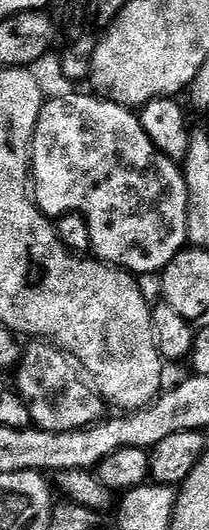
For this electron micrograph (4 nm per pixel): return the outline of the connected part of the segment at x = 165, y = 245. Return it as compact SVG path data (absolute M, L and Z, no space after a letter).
M88 92L89 94L61 94L58 98L53 98L44 103L39 112L39 120L35 124L35 132L33 133L33 145L31 147L31 194L37 203L37 207L41 210L41 213L45 215L46 218L50 220L56 220L64 216L64 214L78 214L85 220L85 224L89 229L89 240L91 243L91 250L94 255L100 261L117 267L118 270L127 270L130 274L138 276L143 273L155 273L160 272L165 269L167 264L171 264L173 257L183 249L186 249L189 237L187 236L187 212L189 211L189 197L187 196L187 184L185 183L185 175L183 173L182 167L178 165L174 159L168 158L164 152L158 150L157 145L149 139L147 132L141 126L141 119L136 113L128 106L120 106L114 102L109 101L108 98L104 96L98 96L96 93Z

